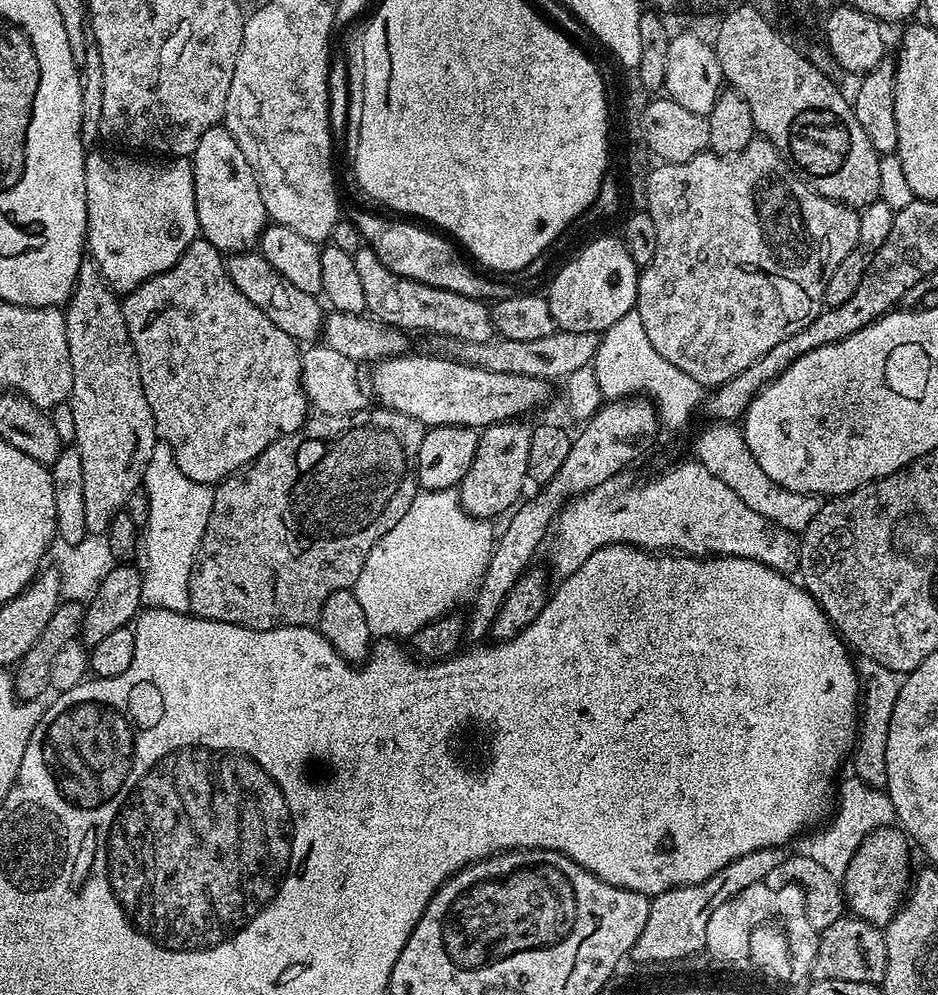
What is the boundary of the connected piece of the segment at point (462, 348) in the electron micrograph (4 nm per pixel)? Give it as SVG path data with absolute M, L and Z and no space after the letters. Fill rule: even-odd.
M562 332L546 334L546 338L534 338L530 342L518 342L515 338L493 338L486 342L462 342L451 340L449 336L439 337L435 341L435 351L439 355L456 360L471 368L490 370L494 374L522 374L549 382L563 381L574 370L589 367L596 357L600 345L600 336L595 332Z

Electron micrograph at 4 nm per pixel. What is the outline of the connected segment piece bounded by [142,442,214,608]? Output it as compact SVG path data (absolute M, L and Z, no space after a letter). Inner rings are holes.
M158 442L154 454L150 454L142 490L150 498L150 518L142 532L142 604L144 608L152 608L152 572L156 572L156 564L160 560L184 560L184 564L196 561L202 534L206 534L206 522L210 522L214 491L207 484L186 478L178 470L170 446L163 442Z

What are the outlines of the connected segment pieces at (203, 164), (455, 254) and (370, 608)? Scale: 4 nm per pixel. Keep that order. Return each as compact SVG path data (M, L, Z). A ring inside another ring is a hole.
M223 126L206 130L190 159L199 235L209 240L222 254L253 251L269 223L268 211L262 202L254 170L250 162L246 162L246 154L242 154L242 146L238 146L234 134Z
M356 212L351 213L350 216L362 233L365 245L374 250L378 260L392 273L485 302L505 300L517 295L518 288L508 282L500 281L503 279L490 277L496 279L492 280L482 276L484 274L479 271L474 272L459 249L441 233L408 220L389 217L370 212Z
M447 488L433 492L417 491L410 510L398 518L398 526L370 550L362 574L358 574L356 597L368 619L370 630L380 638L410 638L419 628L433 624L451 613L455 604L466 601L476 592L491 560L494 547L493 525L471 516L460 505L459 491Z

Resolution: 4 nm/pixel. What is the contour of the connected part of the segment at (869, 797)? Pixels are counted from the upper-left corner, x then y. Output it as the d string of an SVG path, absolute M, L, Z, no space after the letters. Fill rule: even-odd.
M849 776L839 783L836 794L836 805L826 829L815 834L806 848L806 854L813 858L818 866L823 866L834 877L843 877L850 858L857 852L857 847L871 832L889 827L895 821L893 804L887 793L870 787L855 776Z

